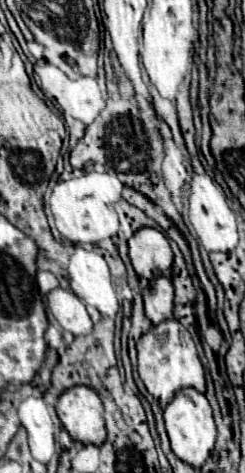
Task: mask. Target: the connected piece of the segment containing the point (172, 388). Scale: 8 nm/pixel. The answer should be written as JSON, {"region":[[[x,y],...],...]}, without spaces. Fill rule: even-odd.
{"region":[[[166,319],[158,325],[154,325],[148,333],[144,333],[138,343],[138,375],[146,389],[160,401],[160,405],[166,405],[170,397],[182,387],[194,387],[198,391],[206,391],[204,381],[204,367],[198,359],[196,345],[184,325],[180,325],[176,319]]]}

